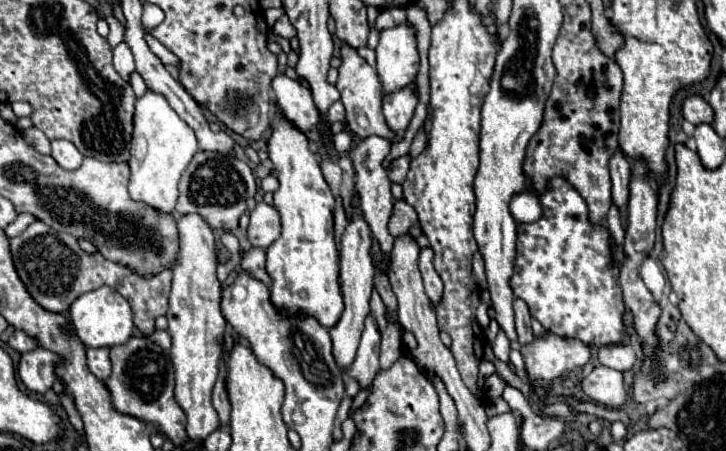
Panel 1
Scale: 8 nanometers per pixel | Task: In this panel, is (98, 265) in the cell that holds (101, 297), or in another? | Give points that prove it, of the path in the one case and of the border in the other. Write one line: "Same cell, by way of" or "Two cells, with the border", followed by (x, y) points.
Two cells, with the border (69, 311), (72, 302), (78, 296), (106, 285), (112, 290), (119, 292), (130, 303), (136, 332)

